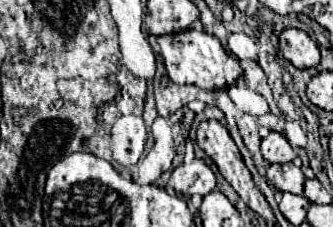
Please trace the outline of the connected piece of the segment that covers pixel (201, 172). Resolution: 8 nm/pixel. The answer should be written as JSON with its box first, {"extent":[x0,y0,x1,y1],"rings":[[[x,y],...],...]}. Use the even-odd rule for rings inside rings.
{"extent":[169,159,215,195],"rings":[[[193,159],[171,173],[169,189],[177,195],[207,195],[215,189],[215,175],[201,159]]]}

